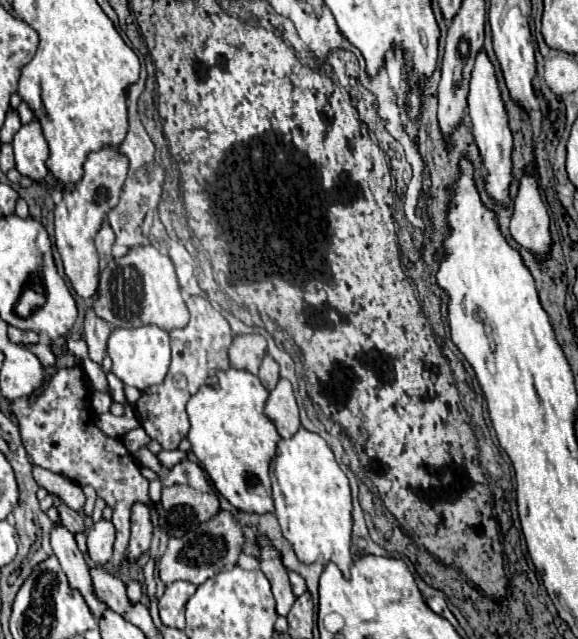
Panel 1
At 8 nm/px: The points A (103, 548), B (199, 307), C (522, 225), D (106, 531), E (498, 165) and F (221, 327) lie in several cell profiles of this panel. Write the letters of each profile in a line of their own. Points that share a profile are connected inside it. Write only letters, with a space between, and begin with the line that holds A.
A D
B F
C
E

